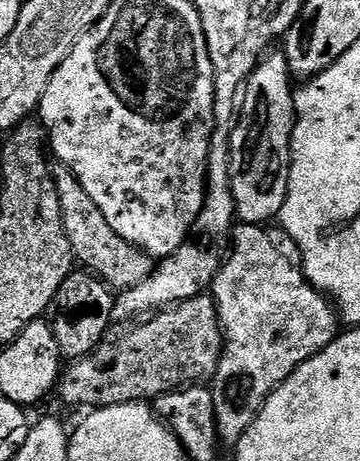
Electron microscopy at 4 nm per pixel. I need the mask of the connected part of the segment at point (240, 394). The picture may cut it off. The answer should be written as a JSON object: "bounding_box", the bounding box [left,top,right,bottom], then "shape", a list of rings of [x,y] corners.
{"bounding_box":[210,224,341,444],"shape":[[[239,224],[229,239],[223,265],[213,283],[215,307],[219,313],[219,326],[223,329],[223,355],[210,387],[217,412],[220,443],[237,444],[241,436],[257,420],[265,400],[305,360],[317,356],[334,342],[341,330],[341,319],[332,299],[315,289],[306,274],[295,266],[271,243],[264,227],[259,224]]]}

